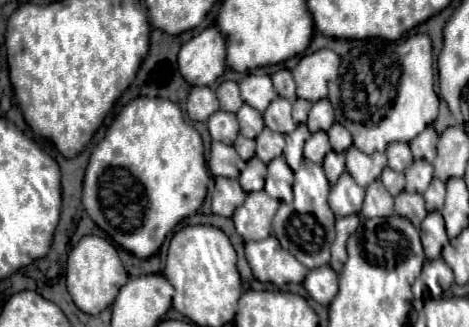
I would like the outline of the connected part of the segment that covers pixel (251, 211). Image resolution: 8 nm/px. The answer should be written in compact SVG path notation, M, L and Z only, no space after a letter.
M265 191L249 193L245 205L237 209L233 215L233 223L237 233L245 241L257 241L271 235L271 221L275 211L279 209L279 201L269 197Z

